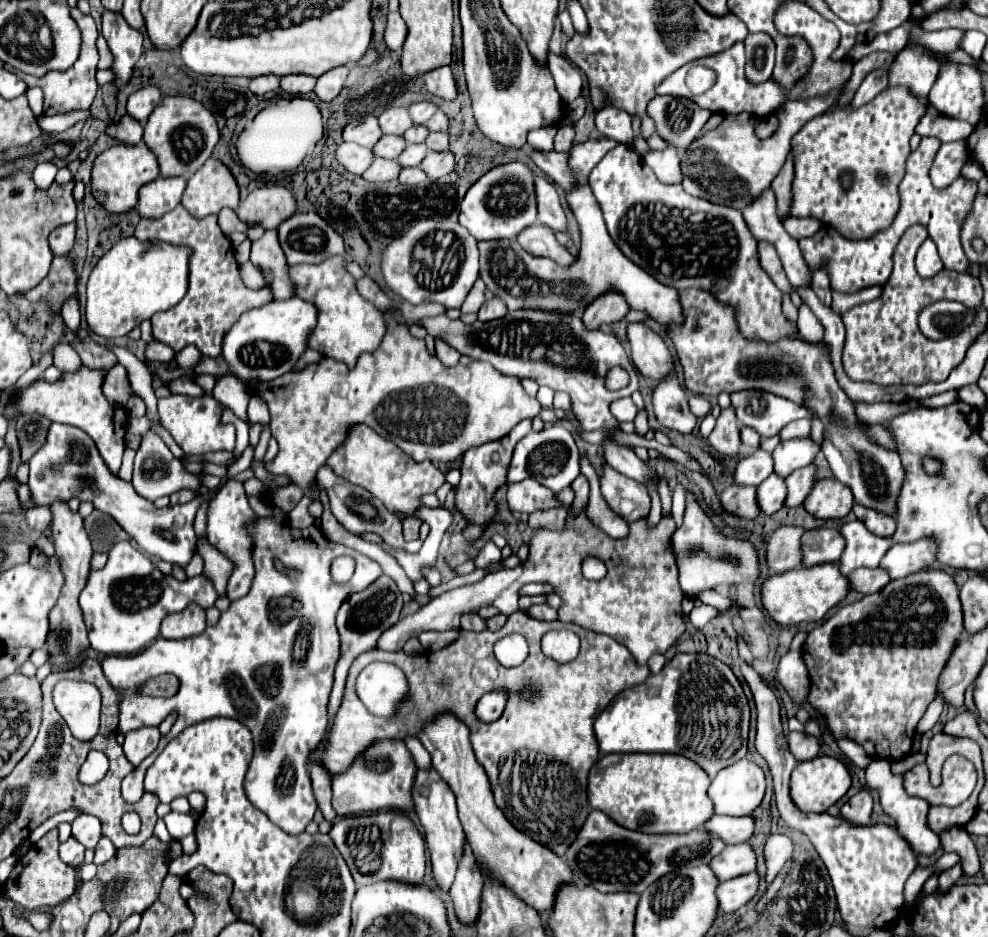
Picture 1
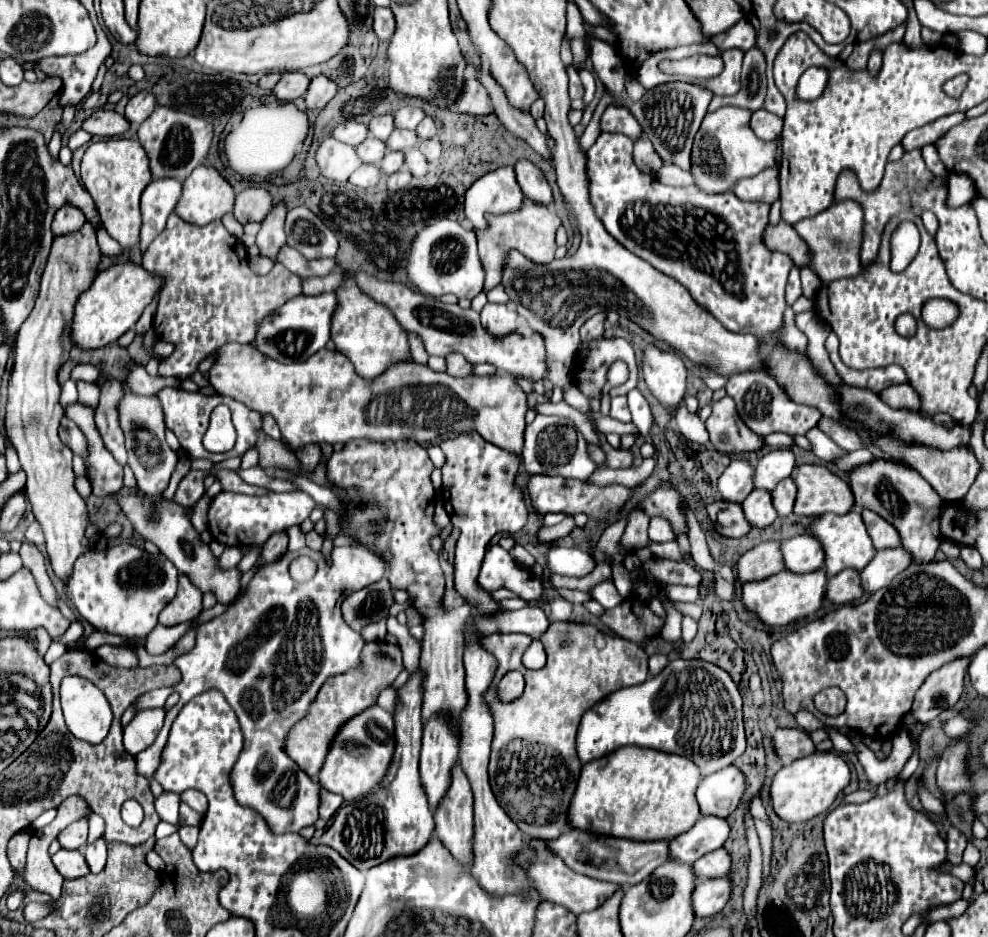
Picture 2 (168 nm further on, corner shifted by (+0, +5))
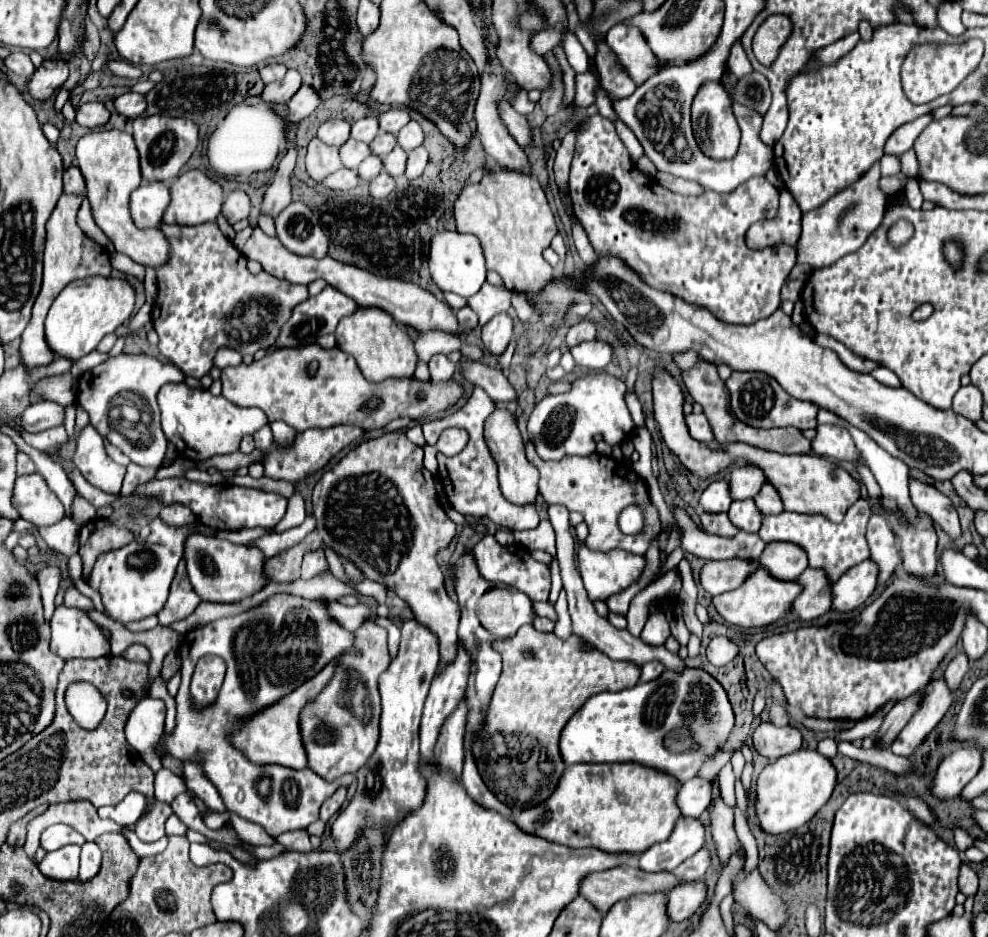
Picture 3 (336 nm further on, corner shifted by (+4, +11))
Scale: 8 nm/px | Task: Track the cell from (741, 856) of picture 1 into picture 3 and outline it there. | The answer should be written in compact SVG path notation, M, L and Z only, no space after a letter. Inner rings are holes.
M701 849L699 853L695 853L693 857L685 859L675 871L673 875L679 879L679 881L699 881L703 879L705 871L709 869L711 865L711 855L709 855L709 849Z

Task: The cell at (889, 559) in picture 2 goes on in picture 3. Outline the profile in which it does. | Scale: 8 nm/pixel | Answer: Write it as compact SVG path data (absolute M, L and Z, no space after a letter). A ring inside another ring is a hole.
M869 559L845 571L833 585L833 609L851 611L867 601L879 581L879 569Z

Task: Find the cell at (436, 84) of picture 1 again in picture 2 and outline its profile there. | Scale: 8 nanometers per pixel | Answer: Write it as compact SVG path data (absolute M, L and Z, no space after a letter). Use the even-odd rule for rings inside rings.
M469 65L467 69L467 81L465 81L465 91L459 103L455 103L455 109L459 113L469 113L469 115L491 115L495 113L489 95L485 87L477 81L475 69Z

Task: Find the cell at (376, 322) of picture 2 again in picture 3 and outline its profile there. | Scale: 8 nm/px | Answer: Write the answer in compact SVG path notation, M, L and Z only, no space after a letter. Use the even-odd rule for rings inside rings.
M357 307L355 313L343 317L335 329L337 345L357 359L357 367L365 375L367 381L379 383L387 377L411 377L417 363L417 353L413 349L413 339L407 331L391 319L379 307Z

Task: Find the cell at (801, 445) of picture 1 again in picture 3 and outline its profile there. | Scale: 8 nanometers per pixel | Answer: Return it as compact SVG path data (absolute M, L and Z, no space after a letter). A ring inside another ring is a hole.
M751 463L735 467L729 477L731 497L733 499L749 499L759 493L759 487L763 487L763 471L759 467L751 467Z

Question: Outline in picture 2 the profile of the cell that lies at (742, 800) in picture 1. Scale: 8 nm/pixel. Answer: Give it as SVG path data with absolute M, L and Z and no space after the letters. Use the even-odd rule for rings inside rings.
M733 765L721 769L719 773L703 777L703 781L695 791L701 815L715 815L715 817L731 815L741 803L743 789L745 789L745 775L741 775L741 771Z

